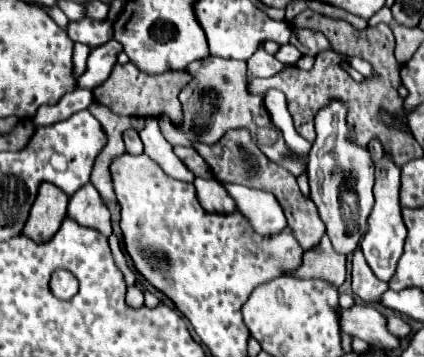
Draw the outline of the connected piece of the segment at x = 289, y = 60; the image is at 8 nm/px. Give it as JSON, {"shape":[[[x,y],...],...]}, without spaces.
{"shape":[[[285,44],[285,46],[281,46],[281,50],[277,52],[277,56],[275,56],[275,58],[277,58],[279,62],[283,62],[283,64],[289,64],[289,66],[291,66],[291,64],[295,64],[301,56],[303,56],[303,54],[301,54],[293,44]]]}

